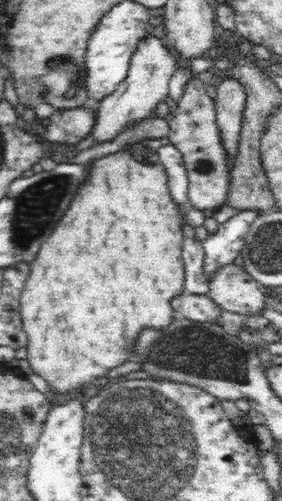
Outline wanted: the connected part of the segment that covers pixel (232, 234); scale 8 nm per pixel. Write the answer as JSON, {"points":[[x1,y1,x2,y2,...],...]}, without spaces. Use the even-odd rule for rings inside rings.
{"points":[[240,211,226,223,220,224,218,231,210,234,203,241,202,247,205,251,203,275,208,284,212,280,212,275,220,267,233,263,234,259,238,257,245,244,250,225,258,214,260,211]]}

